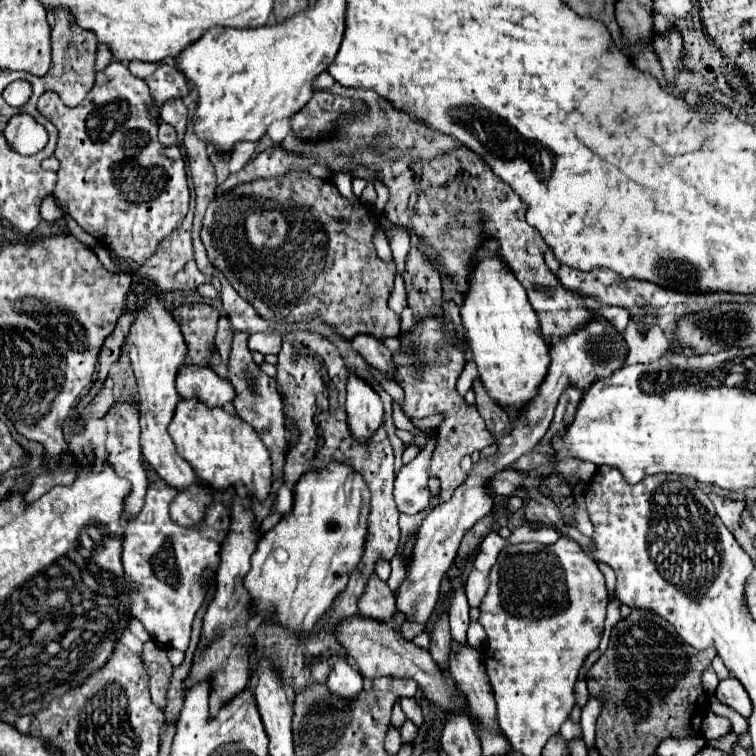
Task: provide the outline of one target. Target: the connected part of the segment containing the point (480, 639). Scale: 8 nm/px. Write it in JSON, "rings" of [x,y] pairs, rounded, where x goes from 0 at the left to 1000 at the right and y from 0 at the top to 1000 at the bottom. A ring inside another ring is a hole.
{"rings":[[[623,821],[623,824],[620,824],[620,832],[618,832],[618,851],[620,851],[626,858],[631,858],[631,861],[636,861],[639,853],[644,851],[642,832],[639,832],[639,827],[636,827],[634,821]]]}

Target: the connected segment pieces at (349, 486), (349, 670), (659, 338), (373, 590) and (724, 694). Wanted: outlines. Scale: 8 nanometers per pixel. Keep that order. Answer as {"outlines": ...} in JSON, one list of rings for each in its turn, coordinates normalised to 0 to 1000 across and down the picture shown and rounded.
{"outlines":[[[[433,615],[433,620],[411,623],[398,631],[390,647],[390,663],[385,679],[374,684],[351,710],[343,716],[340,729],[332,739],[332,755],[324,763],[324,779],[335,790],[337,811],[353,819],[366,819],[372,827],[390,835],[411,835],[422,816],[440,798],[446,784],[456,779],[464,755],[480,734],[480,721],[485,710],[485,681],[488,681],[488,647],[475,626],[459,615]]],[[[446,872],[433,896],[433,909],[448,922],[470,922],[480,911],[480,896],[459,872]]],[[[835,425],[827,438],[819,439],[827,443],[827,451],[829,451],[829,459],[832,459],[827,483],[864,480],[874,470],[885,467],[882,464],[882,448],[880,448],[880,443],[874,440],[872,433],[864,433],[856,440],[856,446],[848,446],[840,427]]],[[[491,758],[483,782],[475,790],[475,811],[499,821],[515,821],[522,813],[522,787],[509,769]]],[[[956,898],[946,914],[946,922],[967,935],[970,940],[975,940],[980,948],[991,948],[993,946],[993,925],[988,922],[988,914],[983,911],[983,906],[978,906],[978,901],[972,898]]]]}

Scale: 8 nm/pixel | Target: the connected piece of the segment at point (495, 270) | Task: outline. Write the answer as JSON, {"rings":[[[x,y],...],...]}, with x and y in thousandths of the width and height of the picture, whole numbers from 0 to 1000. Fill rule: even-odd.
{"rings":[[[644,319],[634,329],[634,353],[620,366],[620,385],[610,403],[610,422],[615,433],[615,448],[626,467],[626,478],[634,488],[634,501],[647,525],[687,549],[700,530],[713,520],[713,509],[724,496],[729,472],[726,456],[718,448],[713,422],[697,396],[692,377],[668,356],[655,340],[657,319]]]}

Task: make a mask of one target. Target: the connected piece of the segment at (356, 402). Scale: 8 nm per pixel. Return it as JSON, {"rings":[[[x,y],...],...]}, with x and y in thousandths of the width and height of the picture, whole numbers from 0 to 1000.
{"rings":[[[470,496],[459,504],[459,560],[475,586],[485,586],[507,560],[507,536],[501,522]]]}

